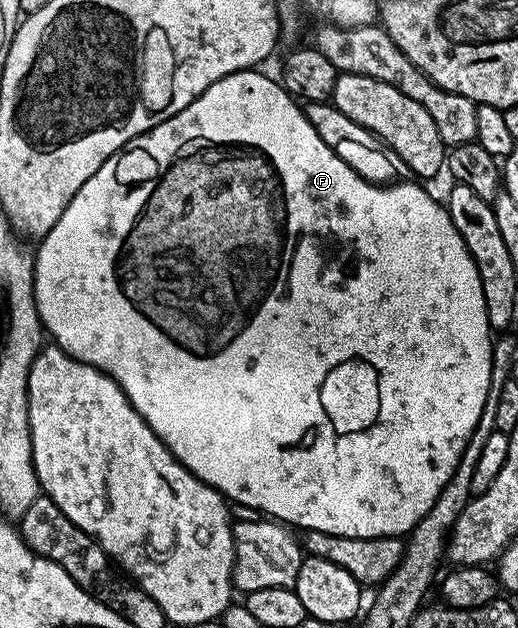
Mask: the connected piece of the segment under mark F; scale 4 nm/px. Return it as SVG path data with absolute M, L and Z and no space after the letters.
M243 69L240 73L226 75L226 79L218 79L218 83L210 83L190 107L182 107L178 115L158 123L150 131L130 139L117 153L110 155L82 187L78 187L78 195L70 199L66 211L62 211L62 219L50 227L45 237L39 238L40 250L35 250L36 274L34 275L34 299L38 307L40 322L44 324L44 332L68 357L78 359L90 367L100 369L110 375L122 387L122 391L130 399L130 403L142 415L142 419L162 439L169 451L188 468L202 483L217 489L233 506L245 505L248 509L257 509L257 514L285 526L297 525L300 531L322 531L326 535L342 535L358 539L374 539L375 537L403 538L411 533L421 519L434 507L434 499L450 475L454 475L454 467L458 467L458 459L462 459L462 451L466 451L466 443L470 443L470 435L474 427L478 427L478 419L482 419L482 407L486 407L488 392L492 386L492 347L494 330L486 315L486 295L482 295L482 279L478 279L478 267L462 239L458 235L458 227L450 219L447 208L440 205L415 180L397 180L387 185L375 185L372 181L362 179L348 164L318 136L318 131L310 127L310 119L306 119L303 108L297 98L284 90L279 80L267 77L256 69Z

